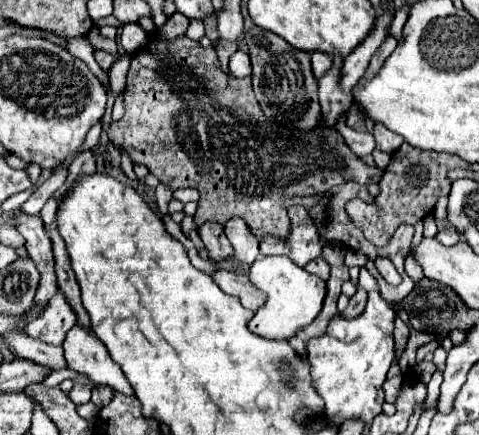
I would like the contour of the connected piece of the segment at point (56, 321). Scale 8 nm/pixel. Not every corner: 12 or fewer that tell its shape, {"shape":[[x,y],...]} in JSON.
{"shape":[[59,290],[27,328],[29,336],[63,344],[77,314]]}

